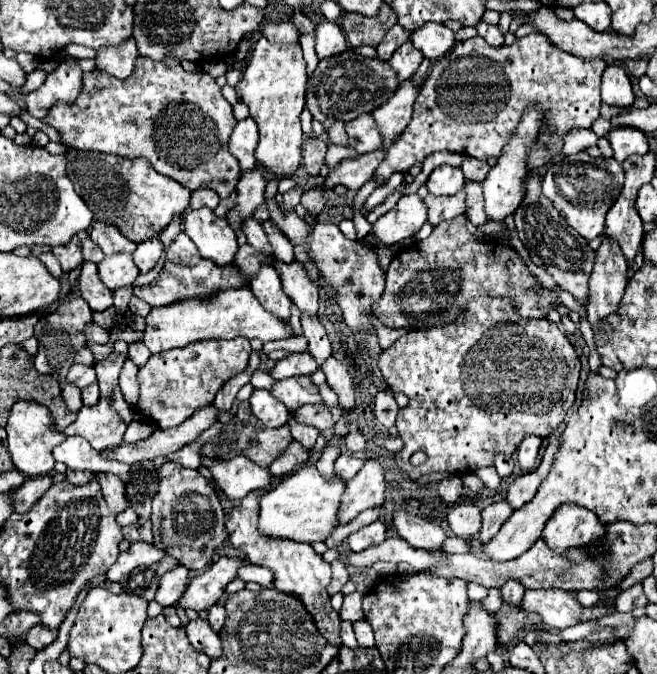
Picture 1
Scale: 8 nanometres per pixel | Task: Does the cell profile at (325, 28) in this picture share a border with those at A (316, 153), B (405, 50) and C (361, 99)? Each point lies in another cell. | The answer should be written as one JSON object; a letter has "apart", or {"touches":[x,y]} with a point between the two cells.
{"A":"apart","B":"apart","C":{"touches":[334,55]}}

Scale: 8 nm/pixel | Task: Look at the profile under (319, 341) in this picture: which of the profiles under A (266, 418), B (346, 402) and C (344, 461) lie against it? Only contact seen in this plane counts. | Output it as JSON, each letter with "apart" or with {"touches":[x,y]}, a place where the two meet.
{"A":"apart","B":{"touches":[324,361]},"C":"apart"}

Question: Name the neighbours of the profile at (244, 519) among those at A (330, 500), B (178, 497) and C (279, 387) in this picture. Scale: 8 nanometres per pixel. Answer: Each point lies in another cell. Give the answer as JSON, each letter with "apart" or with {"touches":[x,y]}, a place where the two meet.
{"A":{"touches":[273,537]},"B":{"touches":[225,528]},"C":"apart"}

